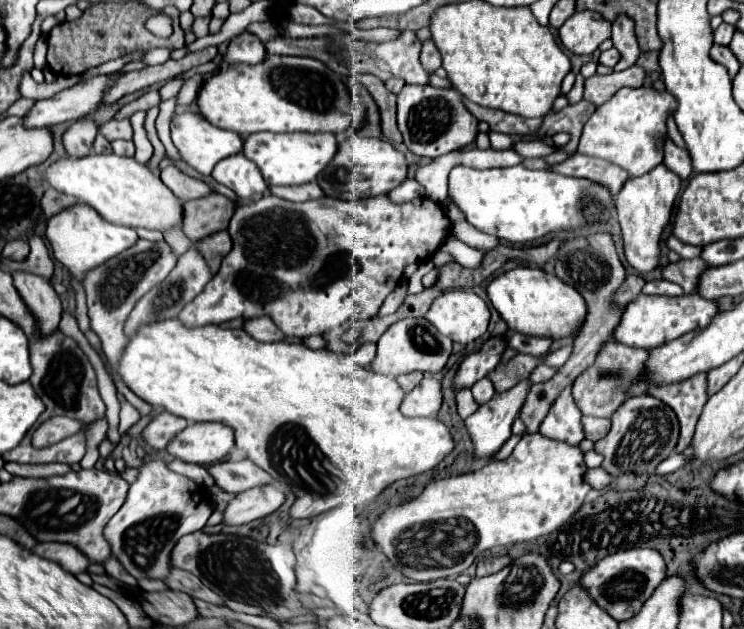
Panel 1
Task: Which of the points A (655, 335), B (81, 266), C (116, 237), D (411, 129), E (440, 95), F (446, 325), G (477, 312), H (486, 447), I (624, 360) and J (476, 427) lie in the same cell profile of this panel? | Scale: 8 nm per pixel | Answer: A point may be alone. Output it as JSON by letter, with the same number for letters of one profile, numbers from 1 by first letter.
{"A":1,"B":2,"C":2,"D":3,"E":3,"F":4,"G":4,"H":5,"I":6,"J":5}

